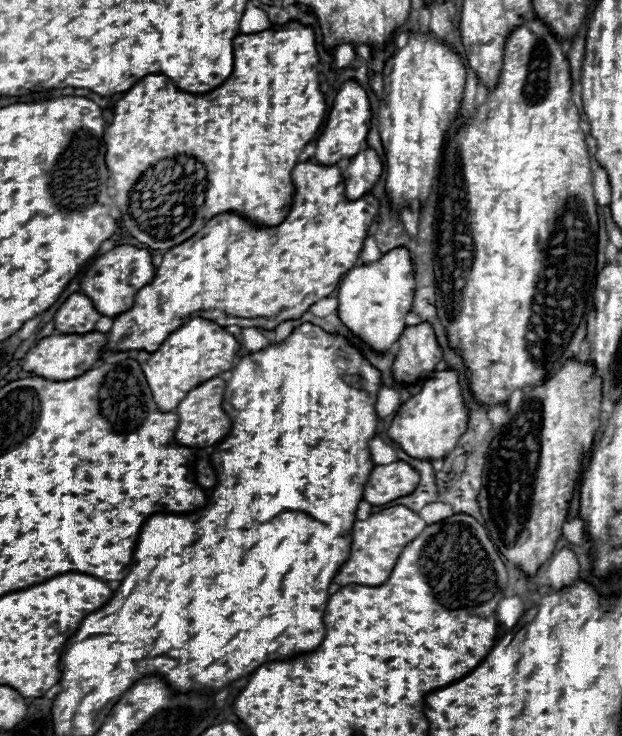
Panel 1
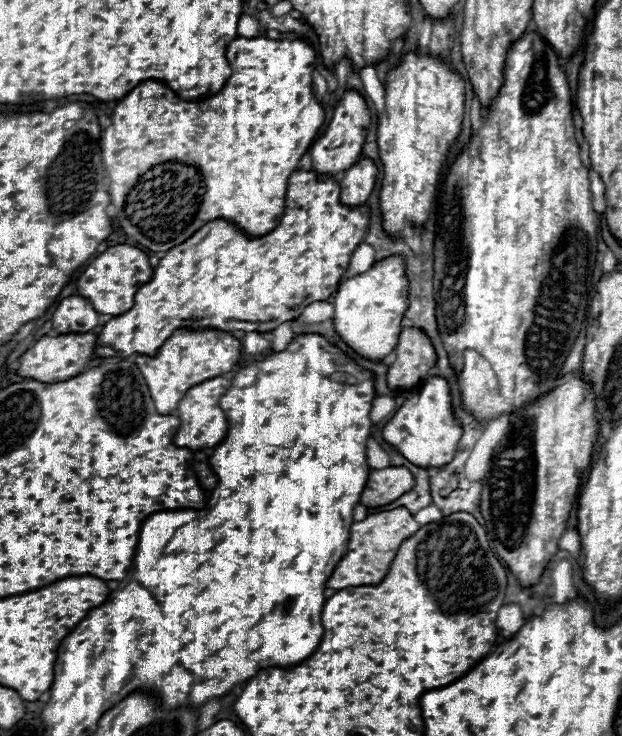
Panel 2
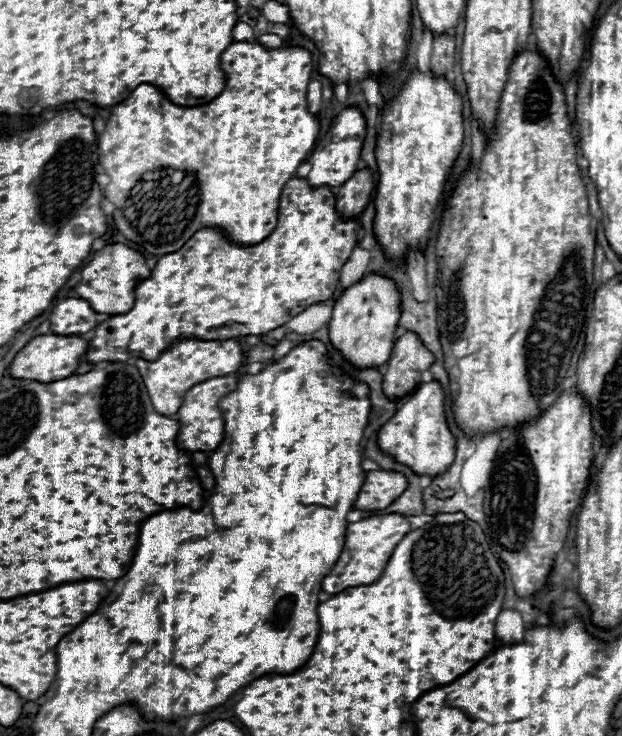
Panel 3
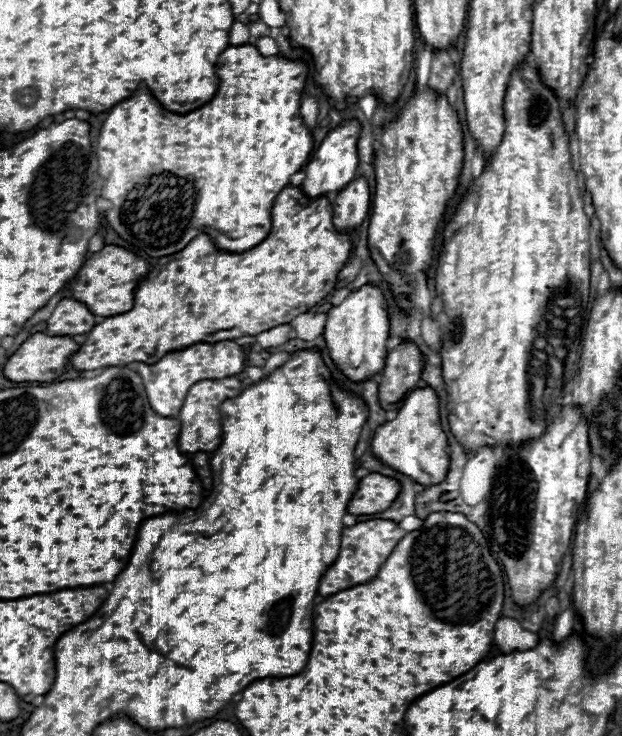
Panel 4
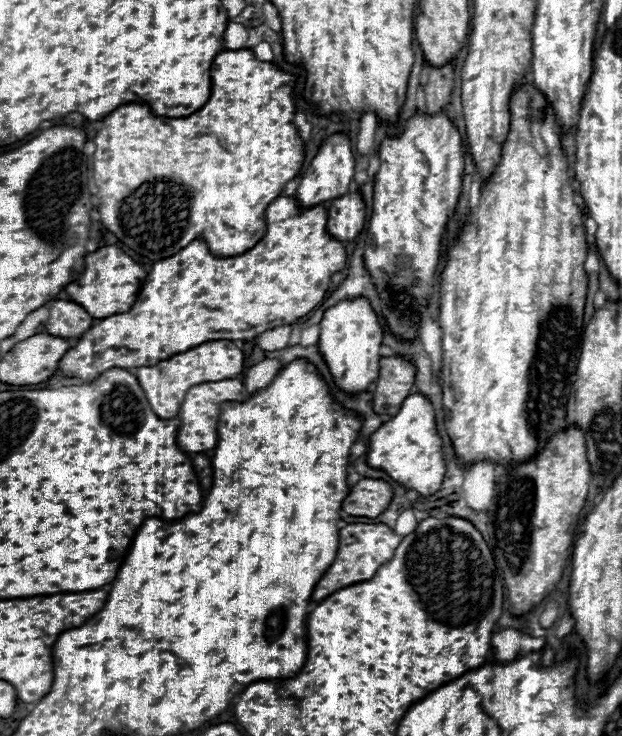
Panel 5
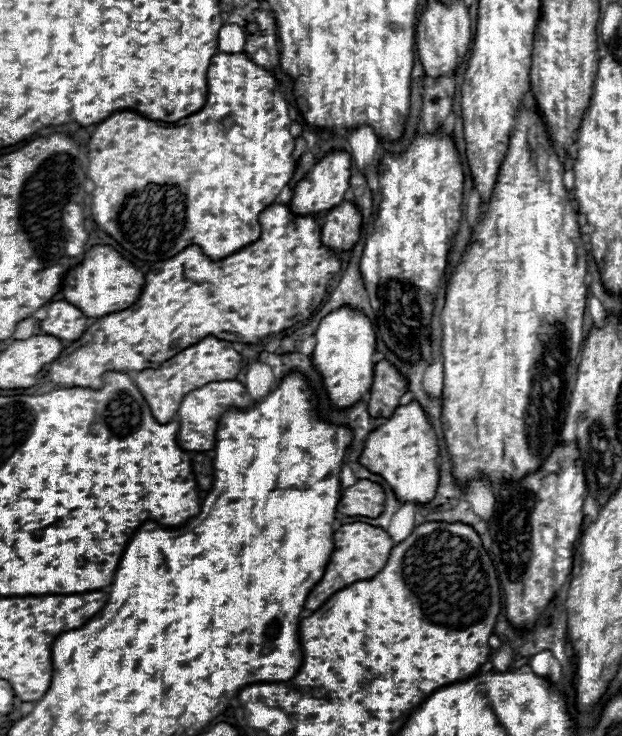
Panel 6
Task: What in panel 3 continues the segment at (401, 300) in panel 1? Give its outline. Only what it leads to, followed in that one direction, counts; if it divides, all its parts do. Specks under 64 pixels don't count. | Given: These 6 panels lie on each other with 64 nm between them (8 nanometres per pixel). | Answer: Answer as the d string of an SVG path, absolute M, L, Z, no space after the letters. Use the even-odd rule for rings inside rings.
M368 274L362 280L346 288L334 308L328 322L330 340L336 350L356 368L382 366L394 348L394 332L400 320L400 288L396 282L382 274Z

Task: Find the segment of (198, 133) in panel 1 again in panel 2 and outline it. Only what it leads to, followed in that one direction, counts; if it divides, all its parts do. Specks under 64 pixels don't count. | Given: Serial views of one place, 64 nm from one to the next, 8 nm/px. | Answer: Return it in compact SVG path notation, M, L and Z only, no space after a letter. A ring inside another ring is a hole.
M240 36L240 38L236 38L236 40L232 40L228 44L228 54L232 54L232 76L228 78L224 88L220 92L216 92L214 96L210 96L208 100L204 100L204 102L180 100L168 88L168 84L162 84L160 80L144 80L134 90L130 90L122 100L118 100L118 104L114 108L114 114L112 114L112 124L102 130L102 136L100 136L102 162L104 162L104 168L106 168L108 176L110 176L110 200L118 208L118 224L124 228L124 232L128 236L138 240L150 252L168 252L170 248L174 248L174 246L182 244L184 240L188 240L196 230L202 228L202 224L206 224L210 220L216 220L216 218L232 220L248 236L264 236L266 232L274 230L280 224L282 214L284 214L288 178L290 178L292 170L296 170L298 160L302 158L302 154L312 146L312 142L314 142L314 138L316 138L316 134L318 134L318 130L320 130L320 126L324 122L324 108L316 100L316 96L312 92L312 72L314 72L316 52L314 52L314 48L312 48L312 44L308 40L304 40L304 38L270 40L266 36L254 36L254 38L242 38Z

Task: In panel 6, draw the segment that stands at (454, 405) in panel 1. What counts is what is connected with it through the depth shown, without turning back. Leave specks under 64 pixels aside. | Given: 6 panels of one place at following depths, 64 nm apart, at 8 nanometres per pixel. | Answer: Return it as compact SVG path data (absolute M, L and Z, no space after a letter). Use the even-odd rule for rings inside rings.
M412 400L404 406L398 406L386 424L378 426L374 432L368 434L360 464L370 472L380 474L396 490L396 496L402 502L422 504L422 500L434 498L436 488L440 484L440 468L436 462L438 454L440 446L432 424L420 402Z

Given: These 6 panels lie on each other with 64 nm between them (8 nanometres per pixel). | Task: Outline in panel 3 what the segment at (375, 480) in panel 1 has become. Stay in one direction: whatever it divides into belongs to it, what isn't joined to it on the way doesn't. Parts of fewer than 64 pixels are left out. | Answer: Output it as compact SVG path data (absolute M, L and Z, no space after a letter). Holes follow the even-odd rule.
M372 470L358 492L354 508L358 510L382 510L390 506L408 488L408 478L394 470Z

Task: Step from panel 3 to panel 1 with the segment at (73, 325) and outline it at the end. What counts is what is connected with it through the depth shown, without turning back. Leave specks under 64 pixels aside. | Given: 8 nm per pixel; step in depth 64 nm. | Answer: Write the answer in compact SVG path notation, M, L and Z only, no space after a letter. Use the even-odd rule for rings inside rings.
M72 294L56 312L54 326L62 334L88 334L96 330L100 312L84 294Z

